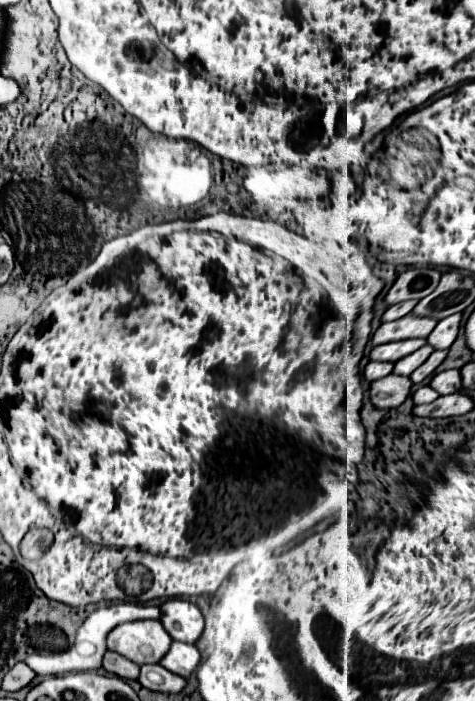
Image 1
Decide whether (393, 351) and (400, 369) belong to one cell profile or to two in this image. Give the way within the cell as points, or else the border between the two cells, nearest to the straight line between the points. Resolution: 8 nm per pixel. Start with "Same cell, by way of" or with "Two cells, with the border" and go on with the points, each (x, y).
Two cells, with the border (394, 365), (401, 361), (401, 358), (413, 354), (413, 352), (420, 350), (428, 343)

